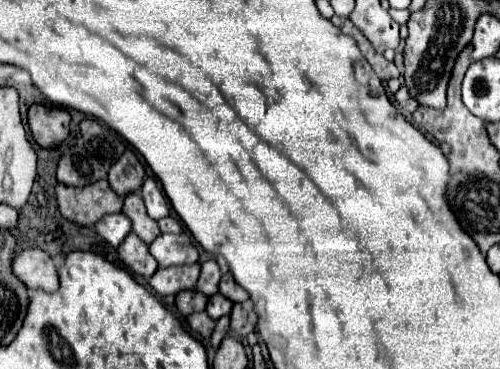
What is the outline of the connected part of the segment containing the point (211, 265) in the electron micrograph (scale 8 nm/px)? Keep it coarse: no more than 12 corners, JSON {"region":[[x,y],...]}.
{"region":[[202,263],[196,289],[210,297],[218,293],[218,263]]}

